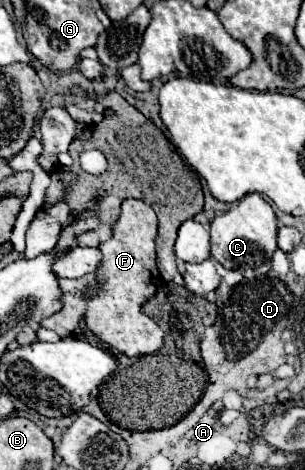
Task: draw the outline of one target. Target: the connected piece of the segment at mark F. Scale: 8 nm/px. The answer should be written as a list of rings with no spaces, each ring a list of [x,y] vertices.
[[[125,199],[121,203],[121,215],[119,221],[113,227],[111,239],[101,243],[98,248],[103,254],[103,260],[99,265],[99,269],[95,273],[87,273],[79,279],[59,279],[59,287],[61,287],[61,309],[57,313],[53,313],[51,317],[43,319],[39,325],[45,329],[53,329],[57,331],[61,337],[69,337],[73,333],[73,329],[77,327],[79,321],[85,321],[87,327],[105,343],[109,343],[111,347],[115,347],[117,351],[125,353],[127,357],[141,357],[141,355],[151,355],[155,351],[159,351],[163,347],[163,329],[141,311],[141,305],[151,299],[155,295],[155,291],[159,289],[161,275],[159,269],[155,265],[155,235],[158,232],[158,218],[153,209],[139,201],[139,199]]]

